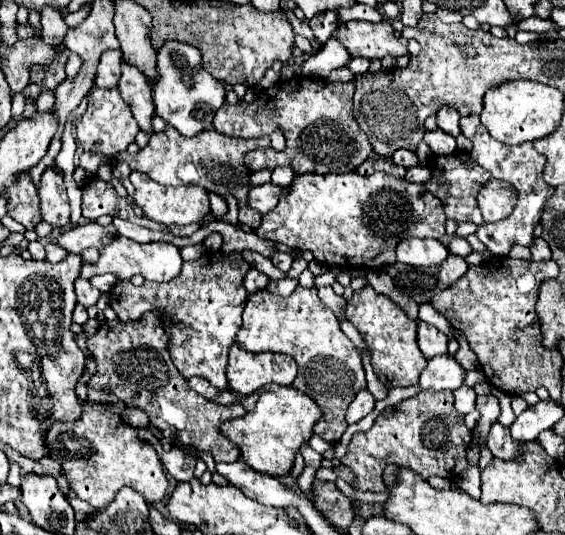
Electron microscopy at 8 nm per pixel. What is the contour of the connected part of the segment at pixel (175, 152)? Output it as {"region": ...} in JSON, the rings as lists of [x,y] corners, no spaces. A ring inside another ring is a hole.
{"region":[[[166,126],[164,132],[152,134],[148,146],[144,150],[136,152],[134,156],[130,152],[122,152],[122,154],[118,154],[114,158],[106,158],[106,156],[100,156],[100,154],[84,152],[80,156],[80,164],[78,166],[84,168],[88,174],[96,174],[100,162],[118,162],[118,160],[122,160],[132,170],[144,172],[154,182],[164,184],[164,186],[188,186],[188,184],[192,184],[192,186],[200,186],[204,190],[208,190],[208,192],[214,192],[218,196],[232,194],[238,200],[238,206],[240,206],[240,224],[246,224],[252,230],[256,230],[262,216],[260,216],[260,212],[254,212],[248,206],[250,174],[252,172],[244,164],[244,154],[250,152],[250,150],[256,150],[256,148],[276,148],[276,150],[282,150],[284,144],[286,144],[286,140],[284,140],[284,134],[280,130],[276,130],[276,132],[268,134],[268,136],[262,136],[262,138],[246,140],[246,138],[230,138],[230,136],[220,134],[214,128],[210,128],[206,132],[200,132],[194,138],[186,138],[176,128]]]}

